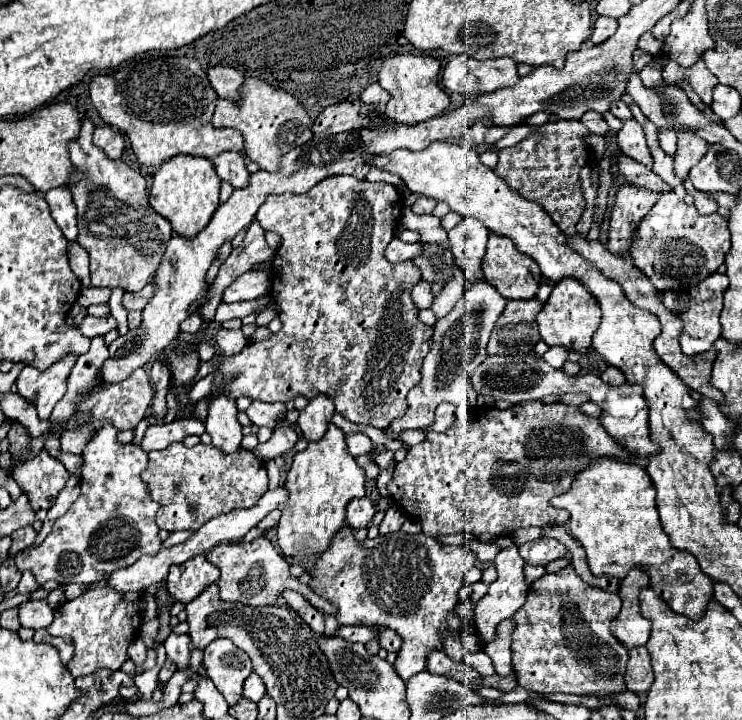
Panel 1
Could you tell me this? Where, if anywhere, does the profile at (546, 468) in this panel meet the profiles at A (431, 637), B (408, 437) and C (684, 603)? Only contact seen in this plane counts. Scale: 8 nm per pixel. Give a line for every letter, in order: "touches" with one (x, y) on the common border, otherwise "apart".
A: touches (428, 535)
B: touches (421, 441)
C: touches (581, 472)

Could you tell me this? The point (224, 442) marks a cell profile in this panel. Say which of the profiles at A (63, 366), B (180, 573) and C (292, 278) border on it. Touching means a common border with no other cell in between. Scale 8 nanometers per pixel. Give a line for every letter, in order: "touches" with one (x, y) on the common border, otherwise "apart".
A: apart
B: apart
C: touches (227, 394)

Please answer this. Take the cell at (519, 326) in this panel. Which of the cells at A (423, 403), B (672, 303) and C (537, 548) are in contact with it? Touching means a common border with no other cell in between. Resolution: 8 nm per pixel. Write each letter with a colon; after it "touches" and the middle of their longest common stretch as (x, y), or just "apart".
A: touches (493, 327)
B: apart
C: apart

